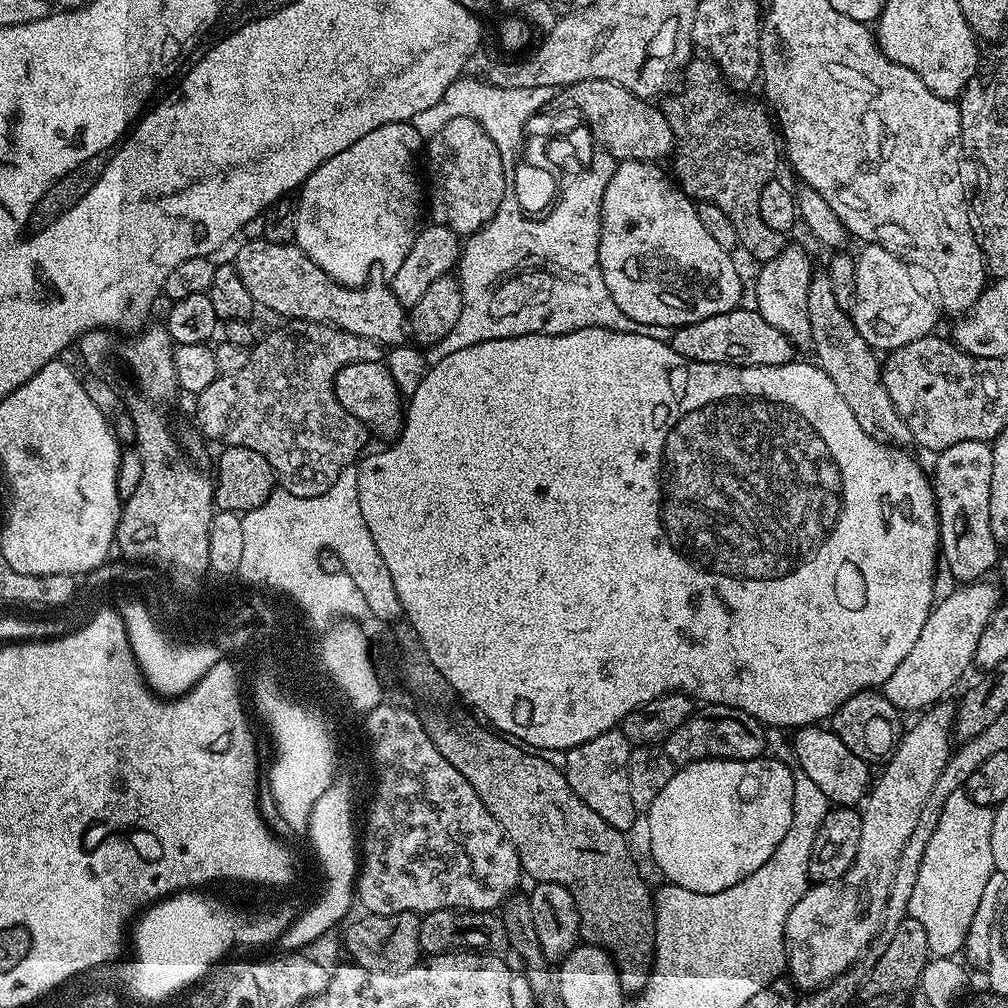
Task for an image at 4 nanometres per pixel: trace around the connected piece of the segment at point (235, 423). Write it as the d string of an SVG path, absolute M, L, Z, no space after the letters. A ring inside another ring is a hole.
M308 320L281 324L284 325L274 329L269 336L261 335L257 339L248 353L246 366L242 366L238 374L219 375L214 382L210 382L210 386L206 386L206 390L198 393L195 397L196 420L212 440L224 440L258 450L258 454L262 454L262 458L266 458L266 462L270 462L276 471L279 487L283 491L295 496L317 496L330 490L330 486L338 482L342 470L361 455L362 425L336 397L338 370L354 362L383 361L385 349L370 338L343 332L330 324L311 324Z

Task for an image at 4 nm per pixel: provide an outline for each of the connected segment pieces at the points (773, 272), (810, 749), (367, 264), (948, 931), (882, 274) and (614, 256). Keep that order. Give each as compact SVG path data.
M785 245L782 254L776 259L765 261L754 286L754 303L759 315L786 334L793 345L807 345L810 342L810 316L807 307L809 298L809 282L814 275L814 269L809 256L800 246Z
M824 726L798 728L793 736L796 737L792 740L792 752L796 755L799 771L822 789L829 802L836 806L856 806L863 801L874 780L874 772L868 769L871 768L869 761L846 750L846 746L842 746L842 738Z
M411 122L387 124L386 126L378 126L378 130L370 130L370 134L366 134L366 138L358 138L358 142L354 142L354 146L346 146L346 150L342 150L342 154L334 154L334 158L322 162L322 166L318 166L318 170L314 170L314 174L310 174L310 178L306 178L306 182L299 189L296 206L298 230L294 243L330 278L334 278L339 284L345 284L348 288L358 288L369 283L373 279L372 271L375 268L381 268L385 272L385 277L388 278L398 274L402 262L406 262L406 254L410 254L410 246L414 246L416 233L422 227L420 211L423 208L425 211L426 208L426 188L422 183L422 153L425 148L425 137L418 134L418 130Z
M965 789L950 794L943 806L942 817L938 820L934 835L927 843L923 862L919 867L918 880L914 884L914 892L910 894L908 905L909 919L921 922L926 930L929 951L935 957L955 957L964 947L966 934L978 903L995 868L993 866L993 850L991 849L991 833L993 830L994 810L980 806L969 798Z
M864 244L861 249L855 253L855 295L850 311L858 334L877 350L901 348L929 335L935 329L932 327L936 324L938 308L920 293L912 277L913 269L899 256L877 244Z
M621 160L606 186L600 207L600 245L598 262L610 298L618 302L618 310L634 322L657 324L673 330L702 322L714 314L733 312L741 303L744 288L740 285L740 272L732 256L716 241L716 236L704 225L692 197L680 191L671 175L660 173L659 163Z

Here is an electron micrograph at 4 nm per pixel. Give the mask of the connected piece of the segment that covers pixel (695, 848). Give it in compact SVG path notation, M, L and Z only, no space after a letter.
M768 759L699 760L693 764L677 767L676 773L670 778L670 782L666 782L666 787L659 792L658 798L654 798L652 805L646 809L646 816L648 816L648 848L652 851L653 862L660 867L661 874L665 876L663 879L667 883L677 884L698 894L718 894L722 890L742 882L742 878L754 874L754 870L758 870L758 866L762 866L771 858L774 850L778 850L778 842L782 842L782 838L786 838L794 814L794 782L796 776L793 773L785 772L786 768L782 761Z

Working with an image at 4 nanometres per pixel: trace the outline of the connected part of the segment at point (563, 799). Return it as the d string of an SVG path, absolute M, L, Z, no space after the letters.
M440 712L433 718L432 724L430 720L427 729L434 746L438 746L438 754L442 754L442 758L446 758L446 762L450 762L450 766L454 766L454 770L458 770L458 774L462 774L462 778L466 778L466 782L470 782L470 786L474 786L474 794L478 794L478 798L482 798L482 806L486 806L486 810L490 810L490 814L496 819L498 826L502 826L504 836L510 838L514 850L520 856L520 867L523 875L527 879L529 876L532 882L566 886L566 890L570 890L570 898L574 898L574 906L578 906L581 941L586 944L595 944L597 948L605 949L610 953L612 959L616 962L616 970L620 974L620 985L625 994L641 992L652 974L652 966L656 958L656 905L653 893L650 888L648 892L647 882L640 877L640 872L636 869L635 862L632 861L632 852L628 849L627 842L624 841L627 840L625 833L620 832L606 822L602 822L602 818L598 818L598 814L594 814L594 810L590 810L590 806L586 806L586 802L582 802L582 798L578 798L578 794L574 794L574 790L570 790L563 771L557 765L555 768L544 757L547 755L525 750L519 743L508 738L501 738L491 727L485 726L483 723L480 723L481 725L476 724L477 717L472 716L447 716L446 713Z

